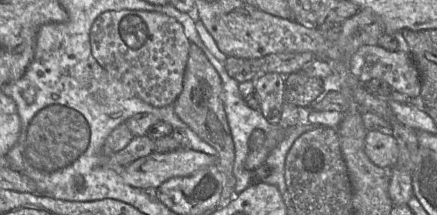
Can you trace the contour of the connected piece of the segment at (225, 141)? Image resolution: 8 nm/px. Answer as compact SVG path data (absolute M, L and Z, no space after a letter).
M190 43L187 65L183 77L183 89L173 103L177 116L202 140L217 151L217 166L224 178L234 189L236 180L233 174L234 143L228 125L223 102L222 81L203 51Z

